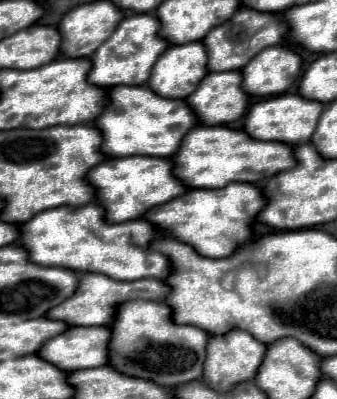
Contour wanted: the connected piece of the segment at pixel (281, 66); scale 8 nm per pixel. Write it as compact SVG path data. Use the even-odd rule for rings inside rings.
M284 44L264 48L242 68L242 86L250 96L278 96L296 84L302 56Z

